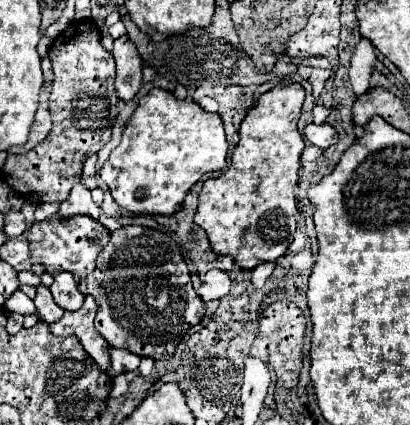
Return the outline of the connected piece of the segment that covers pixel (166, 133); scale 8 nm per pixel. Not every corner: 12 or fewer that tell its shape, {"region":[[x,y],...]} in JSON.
{"region":[[141,98],[101,168],[115,202],[173,214],[227,164],[219,114]]}

